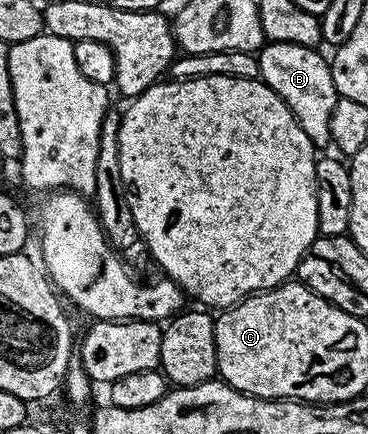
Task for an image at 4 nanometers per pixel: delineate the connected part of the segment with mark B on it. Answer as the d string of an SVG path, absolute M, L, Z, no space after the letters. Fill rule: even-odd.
M268 42L259 51L260 77L276 95L290 108L298 120L302 132L310 136L313 146L332 146L330 118L334 116L334 104L338 97L334 88L332 67L327 57L320 55L319 49L293 42Z

